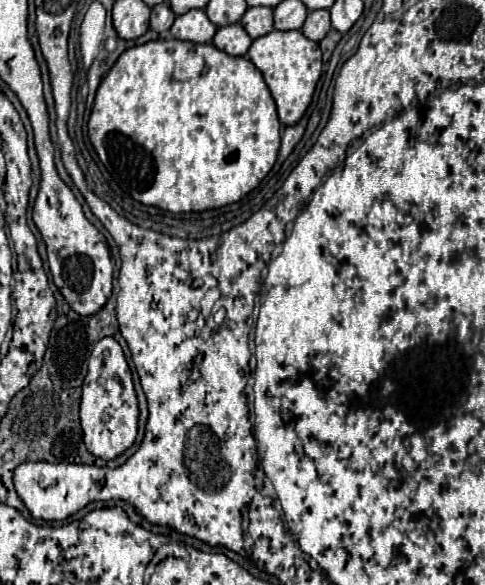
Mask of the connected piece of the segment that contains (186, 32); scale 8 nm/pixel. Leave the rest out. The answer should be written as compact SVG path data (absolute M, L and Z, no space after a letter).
M189 10L187 14L175 18L169 32L177 40L187 40L193 44L209 44L217 28L209 22L203 10Z

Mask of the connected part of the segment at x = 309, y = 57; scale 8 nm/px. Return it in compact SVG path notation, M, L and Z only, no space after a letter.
M273 30L267 36L261 36L257 40L253 40L247 58L255 64L255 68L263 74L265 84L271 90L271 96L277 104L277 112L279 112L279 120L283 126L295 126L307 106L311 104L315 86L321 78L321 50L317 42L311 42L309 38L305 38L301 32L297 30L289 30L289 32L279 32Z

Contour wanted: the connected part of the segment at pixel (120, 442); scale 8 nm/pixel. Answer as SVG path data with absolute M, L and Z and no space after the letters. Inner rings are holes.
M115 338L99 340L89 356L89 370L83 380L79 416L83 428L83 442L87 450L97 458L113 460L135 442L137 420L139 420L137 396L133 390L131 370Z

